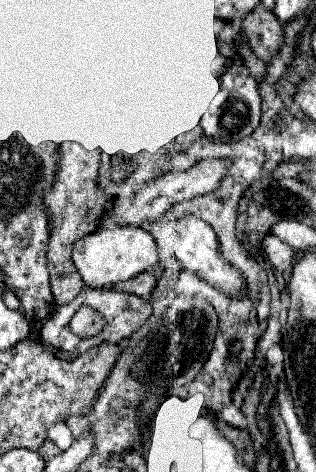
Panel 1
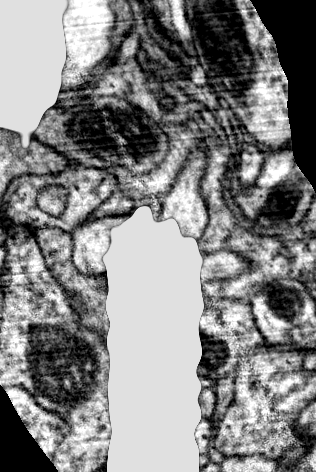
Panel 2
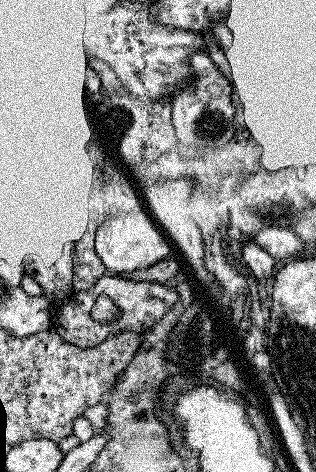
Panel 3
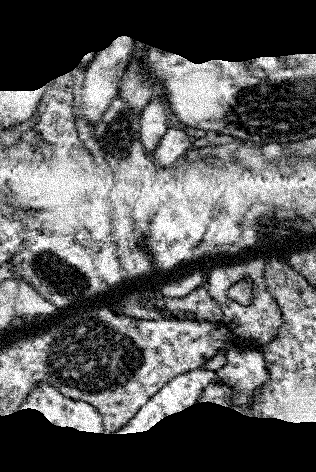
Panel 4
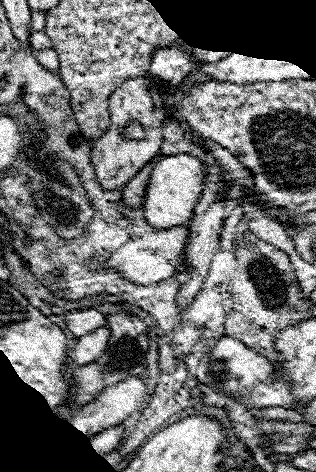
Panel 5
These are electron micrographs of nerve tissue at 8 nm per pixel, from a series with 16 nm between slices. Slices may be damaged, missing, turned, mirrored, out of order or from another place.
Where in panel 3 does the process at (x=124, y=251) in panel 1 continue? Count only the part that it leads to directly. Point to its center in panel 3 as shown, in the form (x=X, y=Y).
(x=127, y=244)

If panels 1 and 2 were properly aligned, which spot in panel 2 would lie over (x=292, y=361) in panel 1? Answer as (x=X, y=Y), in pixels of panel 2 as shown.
(x=209, y=60)

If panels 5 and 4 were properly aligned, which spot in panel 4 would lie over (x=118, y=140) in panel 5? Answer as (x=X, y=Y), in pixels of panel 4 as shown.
(x=248, y=276)

